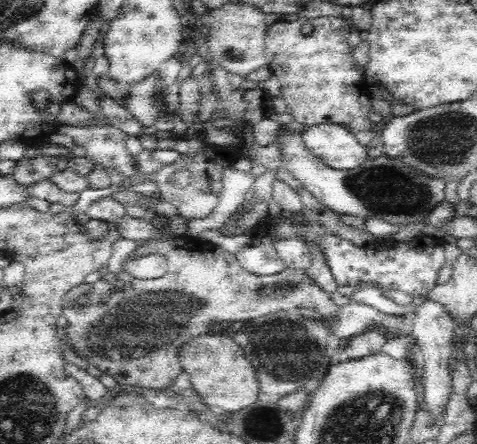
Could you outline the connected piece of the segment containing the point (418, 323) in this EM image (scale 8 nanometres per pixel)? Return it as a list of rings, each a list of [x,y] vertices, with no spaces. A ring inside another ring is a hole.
[[[426,301],[422,306],[418,306],[415,312],[413,336],[416,338],[418,348],[423,354],[423,387],[426,410],[432,420],[444,422],[446,412],[448,412],[448,402],[452,396],[453,376],[450,370],[450,356],[452,356],[454,340],[454,323],[446,309],[438,303]]]

